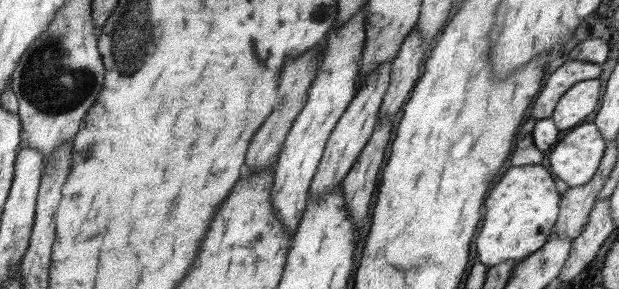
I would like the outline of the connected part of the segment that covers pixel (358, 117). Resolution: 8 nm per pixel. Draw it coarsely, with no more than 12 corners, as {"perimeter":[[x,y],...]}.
{"perimeter":[[391,62],[372,71],[330,133],[309,197],[342,185],[379,122]]}

